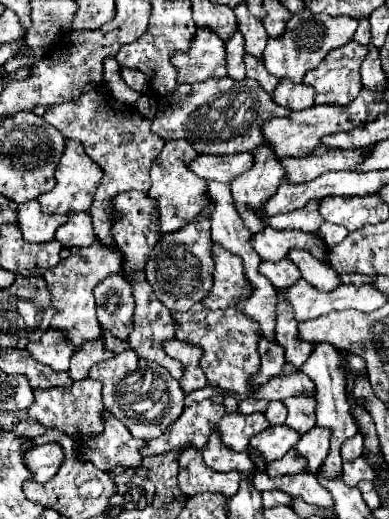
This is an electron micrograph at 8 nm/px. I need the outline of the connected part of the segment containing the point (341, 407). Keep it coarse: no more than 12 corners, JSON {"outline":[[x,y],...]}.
{"outline":[[313,344],[301,372],[315,382],[317,426],[331,450],[319,474],[341,474],[341,444],[357,434],[341,350]]}

